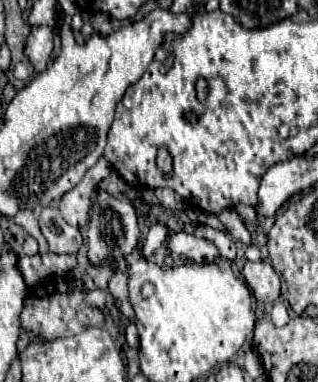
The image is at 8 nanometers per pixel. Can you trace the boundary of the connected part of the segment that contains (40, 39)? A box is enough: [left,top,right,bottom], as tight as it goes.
[25,27,53,71]

